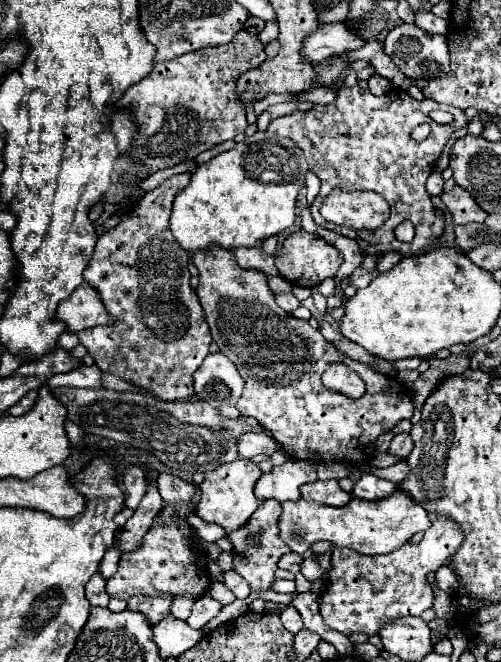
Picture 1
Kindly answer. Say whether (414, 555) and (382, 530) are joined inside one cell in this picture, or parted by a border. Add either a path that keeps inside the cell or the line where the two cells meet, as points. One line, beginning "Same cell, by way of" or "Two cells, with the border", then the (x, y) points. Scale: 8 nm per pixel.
Two cells, with the border (334, 546), (353, 548), (359, 554), (373, 557), (393, 553), (409, 541)

